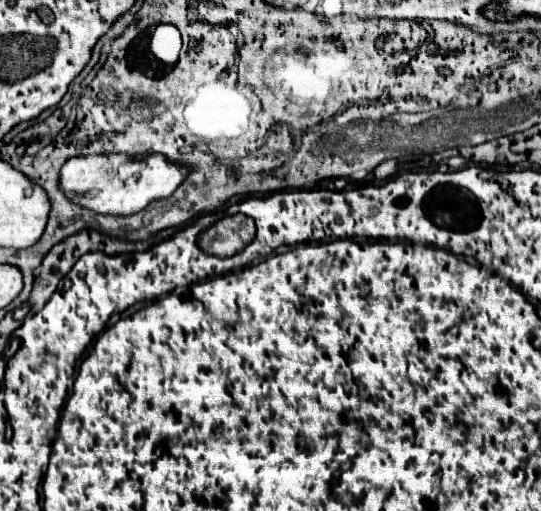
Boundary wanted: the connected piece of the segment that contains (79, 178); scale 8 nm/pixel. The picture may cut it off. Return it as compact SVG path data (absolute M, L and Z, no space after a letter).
M87 155L73 157L61 167L59 189L79 207L111 217L131 217L143 211L149 203L167 199L185 179L187 169L169 163L163 155Z

